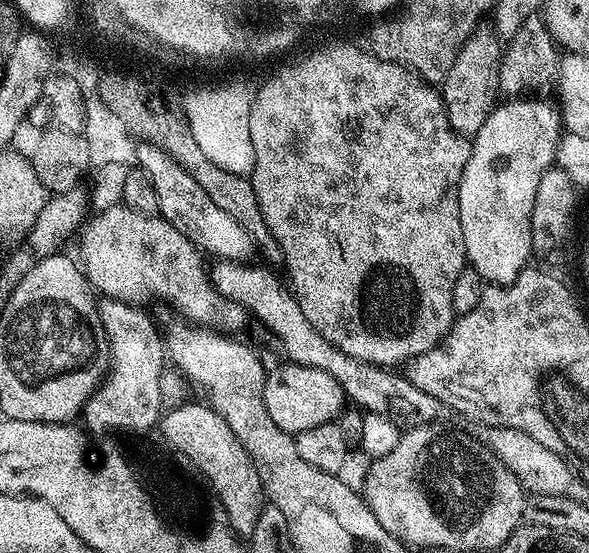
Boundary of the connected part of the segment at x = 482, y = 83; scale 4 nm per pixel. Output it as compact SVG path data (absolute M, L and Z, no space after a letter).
M478 26L459 50L453 66L440 85L441 99L447 110L448 121L457 133L472 137L492 111L500 85L500 59L503 56L501 39L493 29Z

